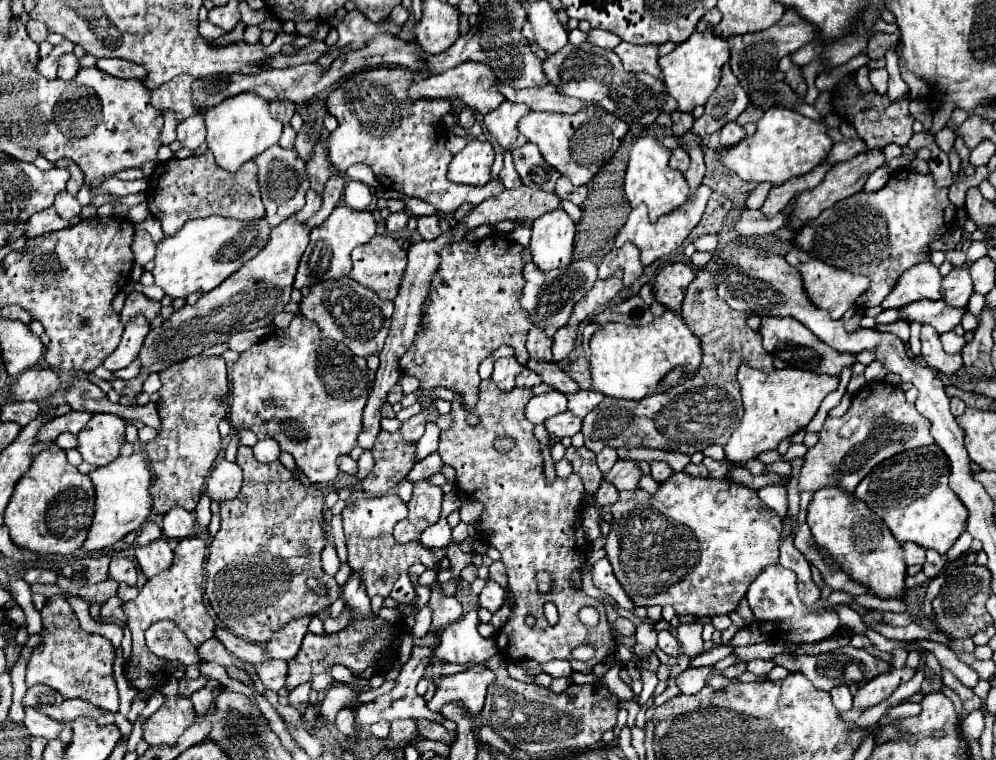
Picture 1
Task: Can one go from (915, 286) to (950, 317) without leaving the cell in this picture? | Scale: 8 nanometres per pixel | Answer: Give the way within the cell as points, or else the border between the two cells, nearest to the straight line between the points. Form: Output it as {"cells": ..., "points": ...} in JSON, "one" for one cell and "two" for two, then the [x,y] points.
{"cells":"two","points":[[900,309],[906,307],[907,305],[916,303],[917,301],[936,301],[942,299]]}

